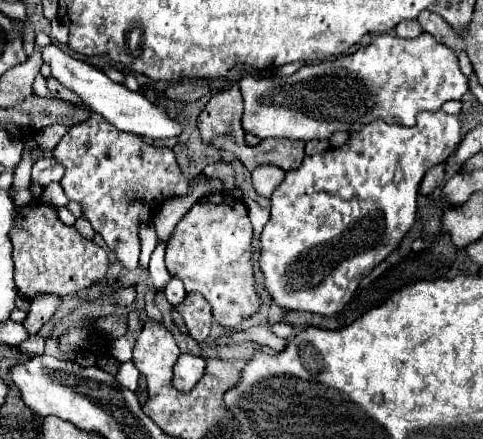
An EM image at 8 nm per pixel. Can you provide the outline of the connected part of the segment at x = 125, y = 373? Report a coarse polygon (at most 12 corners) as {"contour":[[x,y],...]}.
{"contour":[[131,361],[123,363],[117,381],[135,392],[139,370]]}

